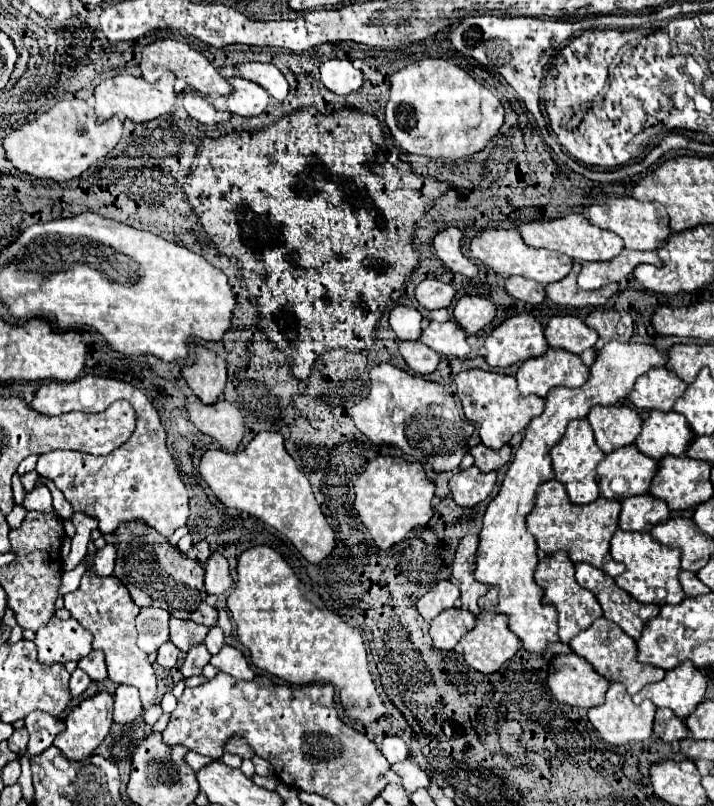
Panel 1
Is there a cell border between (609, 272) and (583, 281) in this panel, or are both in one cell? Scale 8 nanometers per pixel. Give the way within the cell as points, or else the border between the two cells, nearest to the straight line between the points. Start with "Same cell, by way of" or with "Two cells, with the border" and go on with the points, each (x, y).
Same cell, by way of (593, 269)

